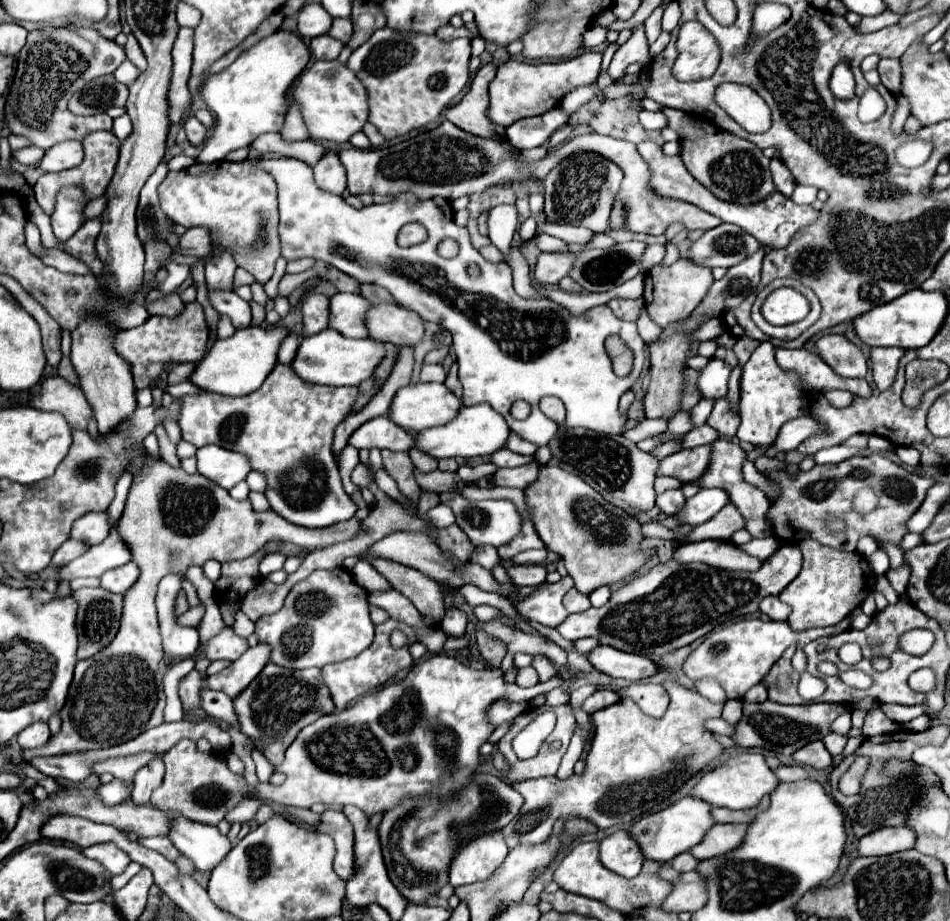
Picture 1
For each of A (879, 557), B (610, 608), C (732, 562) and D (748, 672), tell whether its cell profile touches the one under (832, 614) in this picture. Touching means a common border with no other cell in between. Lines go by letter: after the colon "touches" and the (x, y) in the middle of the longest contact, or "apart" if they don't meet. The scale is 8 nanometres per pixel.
A: touches (870, 566)
B: touches (800, 568)
C: apart
D: touches (816, 627)

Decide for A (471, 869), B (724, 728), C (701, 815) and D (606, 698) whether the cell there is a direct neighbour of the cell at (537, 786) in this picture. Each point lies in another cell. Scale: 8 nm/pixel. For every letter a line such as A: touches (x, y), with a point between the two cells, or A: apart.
A: touches (504, 839)
B: touches (708, 719)
C: touches (638, 818)
D: touches (605, 706)

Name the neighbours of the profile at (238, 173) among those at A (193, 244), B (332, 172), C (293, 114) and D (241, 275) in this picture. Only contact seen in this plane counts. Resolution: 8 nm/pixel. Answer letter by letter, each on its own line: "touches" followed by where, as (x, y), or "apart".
A: touches (208, 233)
B: apart
C: apart
D: touches (247, 271)

